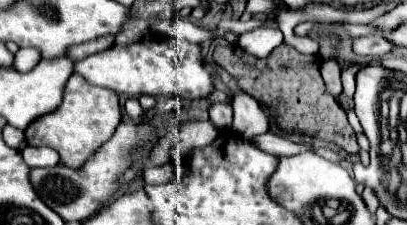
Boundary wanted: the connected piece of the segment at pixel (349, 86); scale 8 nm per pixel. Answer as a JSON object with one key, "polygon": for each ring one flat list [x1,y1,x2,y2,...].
{"polygon":[[350,64,349,67,342,69,342,85,343,90,345,91,348,97,353,97,355,92,355,85,356,85,356,75,358,71,361,69,360,65,357,64]]}

